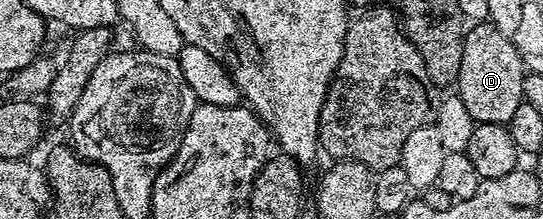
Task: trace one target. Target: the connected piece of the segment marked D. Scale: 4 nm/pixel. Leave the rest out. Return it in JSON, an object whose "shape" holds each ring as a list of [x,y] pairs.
{"shape":[[[490,20],[474,24],[464,39],[463,63],[459,63],[455,96],[467,107],[467,115],[471,115],[473,122],[508,126],[511,115],[515,115],[525,101],[527,70],[519,51]]]}

